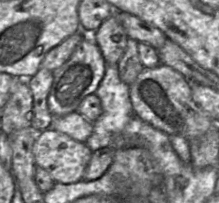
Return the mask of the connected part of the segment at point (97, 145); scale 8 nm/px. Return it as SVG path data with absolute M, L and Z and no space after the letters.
M117 64L106 65L95 94L101 101L102 114L93 122L93 131L85 141L92 152L114 147L117 135L122 134L130 120L137 116L130 100L129 85L120 79Z

